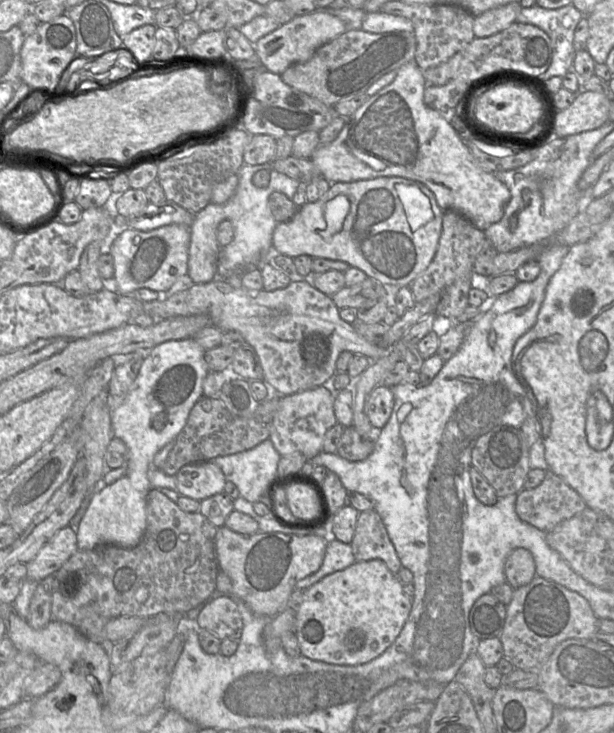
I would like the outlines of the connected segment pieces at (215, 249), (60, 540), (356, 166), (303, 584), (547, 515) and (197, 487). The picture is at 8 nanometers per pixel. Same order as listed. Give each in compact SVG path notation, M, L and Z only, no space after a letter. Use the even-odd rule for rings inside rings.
M272 163L260 165L243 164L237 172L238 186L235 194L223 204L210 202L204 209L194 215L194 221L190 228L190 247L187 275L190 282L203 284L215 278L241 277L245 272L258 268L273 252L273 232L277 221L269 208L269 196L273 192L281 192L292 199L300 184L299 181L282 174L272 167ZM223 220L229 220L234 227L233 240L221 247L217 241L217 228Z
M67 526L60 529L27 565L27 579L40 582L58 571L78 551L76 531Z
M415 61L401 66L394 81L368 97L346 118L345 125L336 139L327 145L319 145L310 159L330 183L354 182L384 176L420 182L434 194L443 211L458 212L484 231L503 217L510 200L510 191L493 173L477 164L466 143L449 123L449 115L443 115L424 103L426 87L423 71Z
M331 537L328 541L321 567L313 574L298 581L295 589L307 589L323 577L333 572L343 570L355 562L356 559L351 544Z
M547 470L539 486L518 493L515 511L523 522L548 532L586 507L583 498L572 487Z
M213 461L187 464L175 476L178 493L198 501L224 493L227 482L223 471Z

